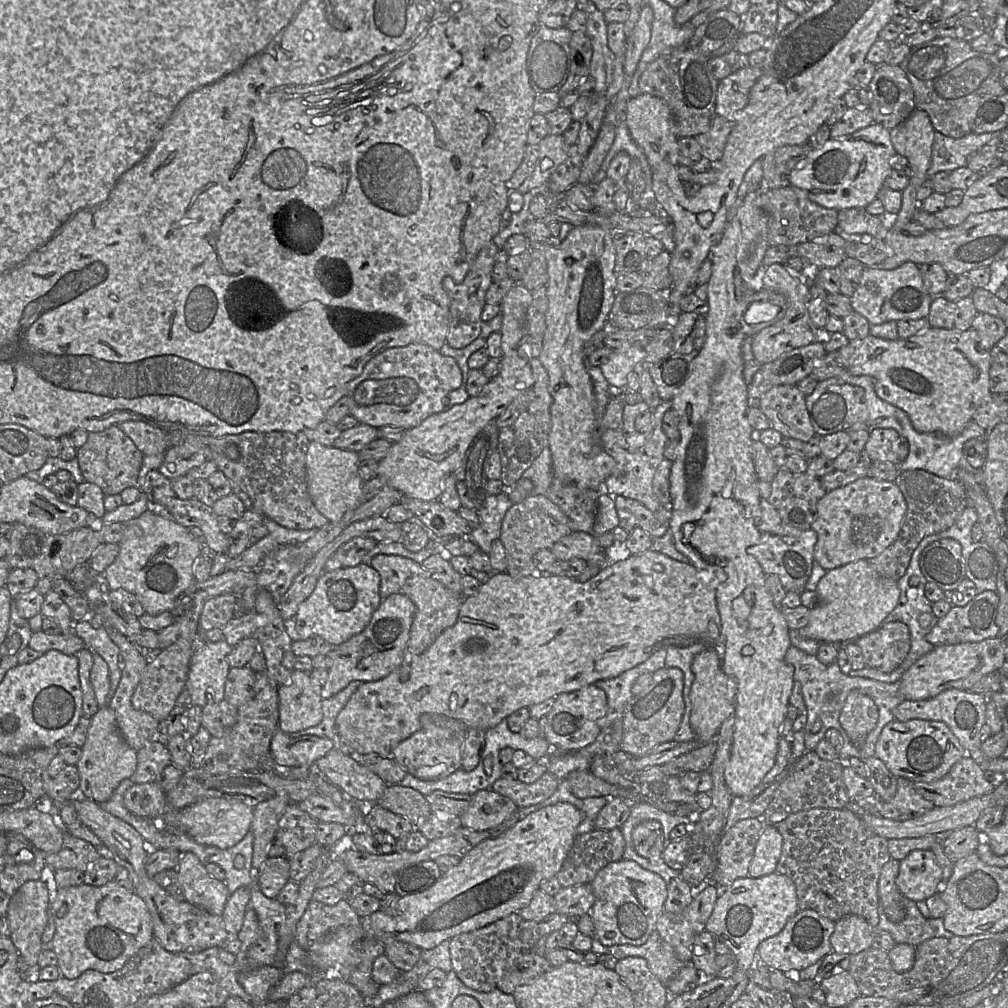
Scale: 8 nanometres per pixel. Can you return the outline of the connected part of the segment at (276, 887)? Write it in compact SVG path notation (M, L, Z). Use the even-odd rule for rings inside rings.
M285 856L268 857L264 861L256 882L265 896L276 898L290 880L289 863L289 859Z

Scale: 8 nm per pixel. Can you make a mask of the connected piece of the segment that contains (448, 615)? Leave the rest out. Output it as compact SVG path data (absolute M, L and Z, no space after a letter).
M378 554L372 558L369 565L376 569L380 575L382 600L392 594L403 594L415 605L410 637L406 645L403 663L400 666L400 680L405 682L410 676L412 658L427 650L445 629L456 623L464 597L433 579L430 572L411 559L399 555Z

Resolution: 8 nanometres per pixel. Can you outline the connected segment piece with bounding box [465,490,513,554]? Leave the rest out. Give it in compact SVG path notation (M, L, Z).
M507 490L497 495L486 495L483 505L477 510L479 525L465 537L475 543L479 550L489 554L494 540L500 538L502 520L513 505Z

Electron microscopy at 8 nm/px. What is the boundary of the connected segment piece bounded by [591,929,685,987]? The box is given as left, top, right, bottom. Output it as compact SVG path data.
M656 929L641 946L629 944L604 946L596 937L594 937L591 951L594 951L598 955L612 955L617 960L631 956L644 958L647 961L650 970L665 987L685 965L685 963L677 959L671 945L661 938Z

